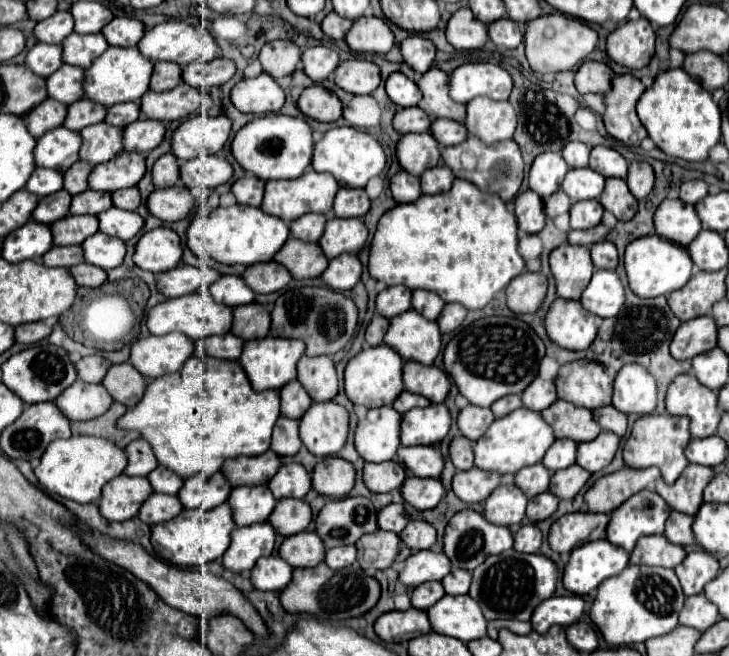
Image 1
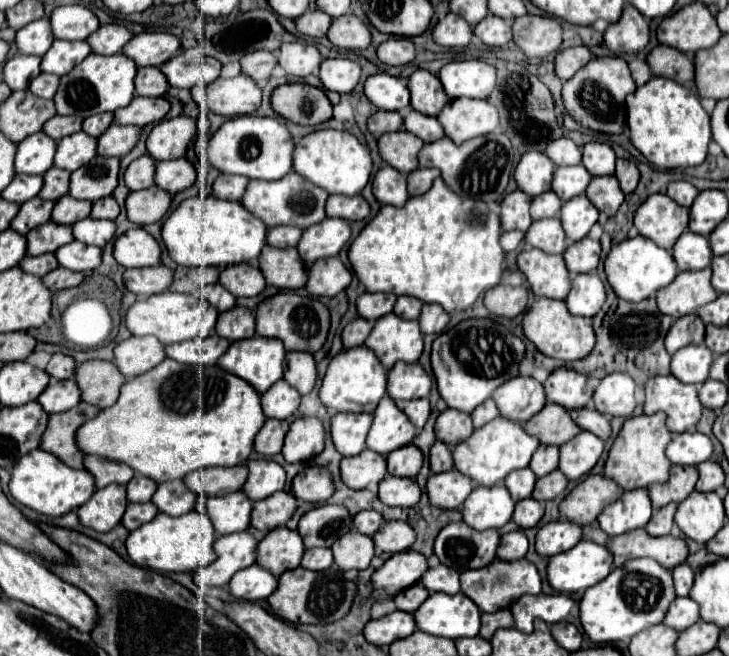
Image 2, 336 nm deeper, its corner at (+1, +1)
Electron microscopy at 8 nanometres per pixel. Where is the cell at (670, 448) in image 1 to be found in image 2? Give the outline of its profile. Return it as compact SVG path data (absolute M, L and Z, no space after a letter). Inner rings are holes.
M656 412L652 416L642 414L638 418L628 418L608 452L604 464L604 476L612 478L624 490L648 488L654 482L666 482L670 460L666 458L664 448L668 442L670 442L670 432L664 424L664 414Z

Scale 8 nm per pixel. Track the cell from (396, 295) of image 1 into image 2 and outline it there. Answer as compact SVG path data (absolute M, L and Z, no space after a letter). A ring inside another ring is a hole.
M364 292L362 296L358 296L356 300L356 308L358 308L358 316L364 320L378 320L384 314L390 314L396 302L396 294L370 294Z

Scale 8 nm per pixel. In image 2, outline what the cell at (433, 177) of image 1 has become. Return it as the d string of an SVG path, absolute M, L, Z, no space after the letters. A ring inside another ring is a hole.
M418 168L418 170L412 170L412 174L408 174L408 194L410 196L420 196L424 194L434 178L440 176L440 170L436 168Z

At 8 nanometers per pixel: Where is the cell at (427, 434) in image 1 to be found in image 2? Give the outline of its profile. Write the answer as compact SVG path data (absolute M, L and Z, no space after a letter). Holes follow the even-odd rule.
M384 396L380 406L374 410L374 420L366 436L366 448L386 456L398 446L406 446L416 436L416 428L408 422L408 416L398 410L392 398Z

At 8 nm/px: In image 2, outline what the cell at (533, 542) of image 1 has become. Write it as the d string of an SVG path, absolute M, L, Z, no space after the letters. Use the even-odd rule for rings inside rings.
M516 530L516 532L508 532L500 538L500 546L496 550L496 556L500 560L512 562L512 560L524 558L526 552L528 552L528 538L524 536L522 530Z

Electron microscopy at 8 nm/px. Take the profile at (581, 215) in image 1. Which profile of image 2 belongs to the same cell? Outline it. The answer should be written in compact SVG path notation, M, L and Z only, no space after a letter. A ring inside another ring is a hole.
M582 194L582 196L576 196L576 198L562 204L560 220L562 220L564 234L566 234L568 242L578 242L598 222L598 210Z

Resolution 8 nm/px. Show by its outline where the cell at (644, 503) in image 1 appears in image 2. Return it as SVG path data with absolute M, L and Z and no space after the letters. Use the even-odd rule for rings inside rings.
M638 488L624 492L614 504L606 506L598 516L598 524L608 536L618 536L628 530L644 528L650 516L652 516L652 506L648 492Z

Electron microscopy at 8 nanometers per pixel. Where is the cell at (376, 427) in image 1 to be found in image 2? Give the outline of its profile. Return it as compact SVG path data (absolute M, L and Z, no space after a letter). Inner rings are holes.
M336 414L330 420L330 436L342 456L356 456L366 448L372 414Z

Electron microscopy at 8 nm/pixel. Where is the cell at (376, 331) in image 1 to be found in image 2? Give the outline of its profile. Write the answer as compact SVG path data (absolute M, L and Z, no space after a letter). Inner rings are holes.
M354 318L344 330L342 330L342 346L344 348L354 348L354 346L362 346L364 340L368 338L372 330L372 322L364 320L364 318Z

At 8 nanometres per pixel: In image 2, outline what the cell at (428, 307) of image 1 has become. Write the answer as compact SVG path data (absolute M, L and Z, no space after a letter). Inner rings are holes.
M400 296L394 304L394 312L406 320L416 320L420 314L420 308L422 308L422 302L412 296Z

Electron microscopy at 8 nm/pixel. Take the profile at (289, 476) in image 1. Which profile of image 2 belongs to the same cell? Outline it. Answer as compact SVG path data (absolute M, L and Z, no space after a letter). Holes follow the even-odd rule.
M248 460L246 468L248 478L242 490L248 494L248 498L252 498L252 502L268 498L270 494L282 490L286 484L284 468L272 460Z

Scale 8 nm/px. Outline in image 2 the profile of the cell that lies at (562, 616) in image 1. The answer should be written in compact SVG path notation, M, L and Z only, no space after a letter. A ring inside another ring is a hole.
M538 594L538 596L524 596L518 598L512 606L510 612L514 616L514 626L520 632L532 632L532 622L534 618L542 618L546 624L554 624L560 620L566 620L570 614L574 602L566 594Z

